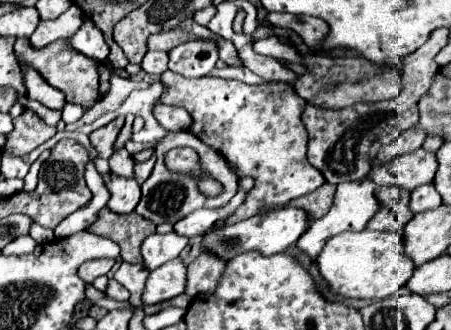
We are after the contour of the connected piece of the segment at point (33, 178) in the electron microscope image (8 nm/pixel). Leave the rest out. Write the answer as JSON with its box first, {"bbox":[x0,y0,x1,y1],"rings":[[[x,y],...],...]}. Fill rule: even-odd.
{"bbox":[24,150,51,191],"rings":[[[45,150],[42,152],[40,157],[32,164],[28,174],[24,177],[24,191],[32,191],[36,188],[38,184],[38,175],[40,167],[46,162],[51,154],[51,150]]]}

